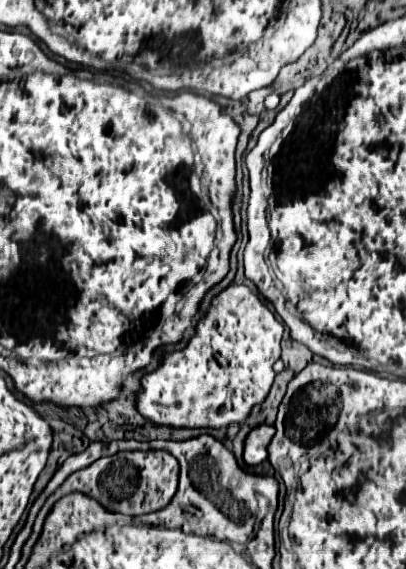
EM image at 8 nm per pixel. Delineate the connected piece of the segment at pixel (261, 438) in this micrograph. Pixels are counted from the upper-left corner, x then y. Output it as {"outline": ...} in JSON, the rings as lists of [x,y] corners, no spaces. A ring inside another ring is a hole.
{"outline":[[[261,425],[247,435],[245,453],[243,453],[243,459],[247,465],[259,465],[269,457],[267,447],[269,447],[273,435],[275,435],[275,427],[271,427],[271,425]]]}

